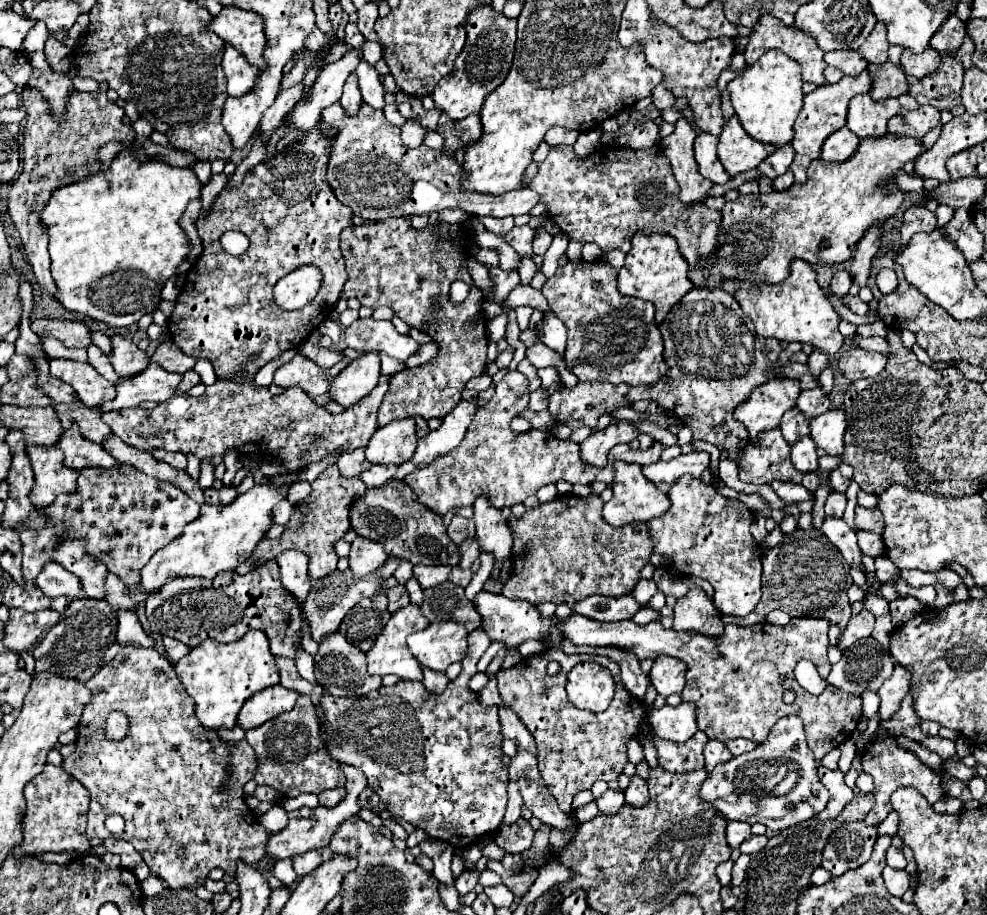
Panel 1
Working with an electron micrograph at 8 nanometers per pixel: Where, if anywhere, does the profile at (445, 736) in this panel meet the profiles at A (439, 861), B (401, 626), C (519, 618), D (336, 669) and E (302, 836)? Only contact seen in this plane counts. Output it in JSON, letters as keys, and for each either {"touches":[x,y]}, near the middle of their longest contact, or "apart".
{"A":{"touches":[443,841]},"B":{"touches":[412,680]},"C":{"touches":[486,634]},"D":{"touches":[352,697]},"E":{"touches":[359,769]}}

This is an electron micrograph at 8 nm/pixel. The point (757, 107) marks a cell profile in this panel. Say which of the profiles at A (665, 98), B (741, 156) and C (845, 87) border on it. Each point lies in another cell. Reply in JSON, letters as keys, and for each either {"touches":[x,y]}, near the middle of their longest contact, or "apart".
{"A":"apart","B":{"touches":[750,135]},"C":{"touches":[796,119]}}

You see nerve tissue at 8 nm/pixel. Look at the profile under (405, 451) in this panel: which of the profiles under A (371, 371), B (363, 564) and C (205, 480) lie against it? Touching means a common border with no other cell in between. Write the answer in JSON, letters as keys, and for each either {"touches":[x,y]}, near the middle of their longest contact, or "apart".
{"A":"apart","B":"apart","C":"apart"}

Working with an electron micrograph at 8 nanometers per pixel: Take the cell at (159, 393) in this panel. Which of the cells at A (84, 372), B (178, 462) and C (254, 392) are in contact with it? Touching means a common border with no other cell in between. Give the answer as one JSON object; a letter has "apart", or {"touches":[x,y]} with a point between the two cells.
{"A":{"touches":[112,399]},"B":"apart","C":{"touches":[120,409]}}

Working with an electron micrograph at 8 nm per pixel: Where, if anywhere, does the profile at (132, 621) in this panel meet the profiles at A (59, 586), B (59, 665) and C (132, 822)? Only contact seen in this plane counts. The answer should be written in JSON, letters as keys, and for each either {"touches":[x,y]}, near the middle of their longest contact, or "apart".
{"A":"apart","B":{"touches":[116,623]},"C":{"touches":[138,648]}}

